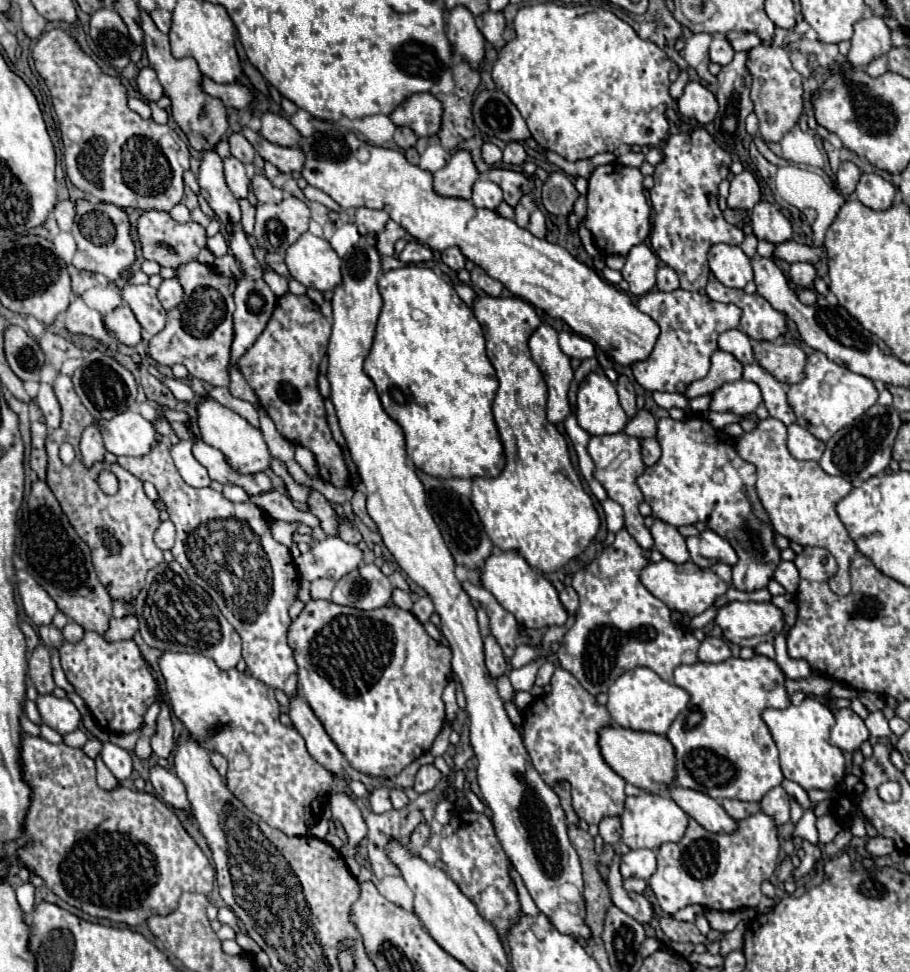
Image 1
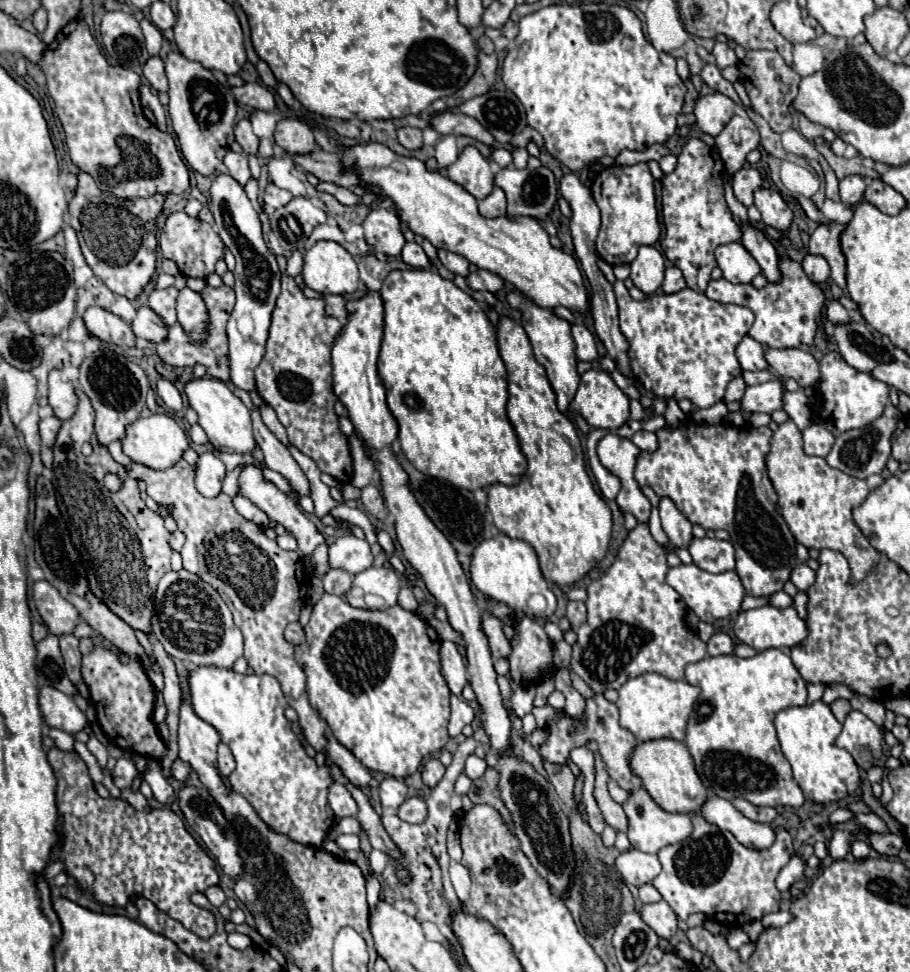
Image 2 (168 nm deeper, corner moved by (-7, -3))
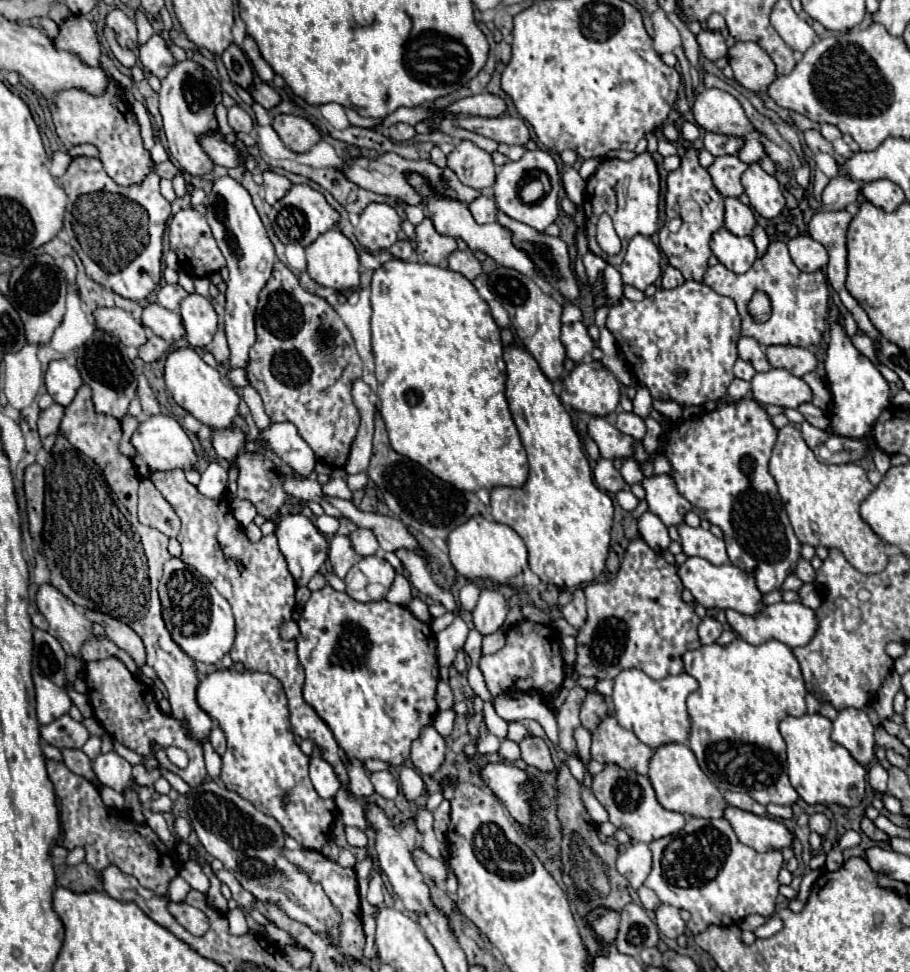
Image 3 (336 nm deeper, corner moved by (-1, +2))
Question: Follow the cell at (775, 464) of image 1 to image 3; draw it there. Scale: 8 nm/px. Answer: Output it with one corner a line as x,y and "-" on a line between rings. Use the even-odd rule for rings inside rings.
788,424
778,432
770,458
770,474
778,484
790,524
802,544
810,544
814,548
838,548
854,568
866,574
882,572
886,568
886,544
860,516
860,504
874,490
864,468
858,464
834,466
818,462
800,430

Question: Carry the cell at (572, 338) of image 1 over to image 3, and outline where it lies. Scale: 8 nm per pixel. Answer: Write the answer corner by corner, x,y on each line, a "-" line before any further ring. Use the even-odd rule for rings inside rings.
582,322
562,326
562,344
566,348
566,356
574,362
582,362
584,356
594,348
592,338
588,336
588,330

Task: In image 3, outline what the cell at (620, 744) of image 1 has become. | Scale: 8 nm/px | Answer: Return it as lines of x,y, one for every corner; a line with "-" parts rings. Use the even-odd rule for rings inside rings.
666,744
654,750
650,760
650,782
656,790
658,802
664,808
670,808
680,814
696,816
696,818
722,818
724,798
720,790
710,782
710,778
700,770
694,752
686,744

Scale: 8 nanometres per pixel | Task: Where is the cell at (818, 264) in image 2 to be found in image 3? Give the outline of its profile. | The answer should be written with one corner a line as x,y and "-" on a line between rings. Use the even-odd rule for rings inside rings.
798,234
790,238
788,248
794,264
804,272
816,272
818,268
824,268
828,264
826,248
808,234

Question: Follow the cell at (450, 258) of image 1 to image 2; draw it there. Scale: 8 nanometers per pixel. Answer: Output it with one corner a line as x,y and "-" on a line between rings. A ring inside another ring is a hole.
440,249
438,251
438,259
442,261
442,265
446,267
446,269
450,269
454,275
460,275
460,277
468,277
468,261
462,257
462,255
458,255
458,253
450,253
450,251
444,251
444,249

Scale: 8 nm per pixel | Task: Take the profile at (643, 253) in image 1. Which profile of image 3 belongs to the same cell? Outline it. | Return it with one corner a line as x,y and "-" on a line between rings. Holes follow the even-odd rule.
634,236
628,244
624,262
622,262
622,282
630,284
638,290
646,290
654,284
660,274
660,250
648,236

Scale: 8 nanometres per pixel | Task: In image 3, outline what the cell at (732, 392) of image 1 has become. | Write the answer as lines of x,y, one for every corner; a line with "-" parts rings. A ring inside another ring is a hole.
772,368
764,374
756,374
752,378
754,400
760,404
776,404
784,408
798,408
800,404
812,402
812,390
794,374

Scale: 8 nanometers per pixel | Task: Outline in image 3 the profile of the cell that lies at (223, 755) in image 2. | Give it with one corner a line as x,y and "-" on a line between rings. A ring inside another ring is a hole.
214,722
214,728
212,728
212,732
210,732
210,742
212,742
212,746
214,746
214,750
222,756
227,749
227,741
226,736
224,736
224,732
220,730
220,726

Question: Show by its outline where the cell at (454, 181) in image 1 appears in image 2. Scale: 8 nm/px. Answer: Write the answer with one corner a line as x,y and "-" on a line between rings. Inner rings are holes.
466,147
456,163
446,169
446,175
462,185
476,199
488,197
494,187
494,175
490,163
478,153
476,147

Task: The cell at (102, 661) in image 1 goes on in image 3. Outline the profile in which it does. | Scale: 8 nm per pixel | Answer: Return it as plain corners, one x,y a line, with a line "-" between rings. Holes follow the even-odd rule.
110,656
106,660
98,660
98,662
88,662
86,664
86,686
88,686
88,696
90,696
90,704
94,708
94,716
100,720
102,728
114,738
118,740
120,744
124,744
126,748
138,752
140,756
148,758
152,752
150,752
150,742
156,740
160,748
154,756
158,760
158,764
164,768
164,770
170,770
178,776
182,776
192,788
200,786
206,778
206,766
204,766
204,752
202,752
202,744
192,738
180,720
160,712
158,708
158,702
152,694
152,690
142,684
140,678
136,678
134,674
128,672
128,668
124,666
124,662
120,662
118,658
-
166,746
178,746
182,748
188,758
190,758
190,764
180,770
176,768
174,764
170,764
168,756
166,756

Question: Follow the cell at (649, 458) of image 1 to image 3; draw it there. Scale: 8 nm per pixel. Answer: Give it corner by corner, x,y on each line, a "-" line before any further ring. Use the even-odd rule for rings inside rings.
624,410
618,412
614,426
616,426
620,432
624,432
624,434
634,436
636,440
642,440
644,434
646,434
646,424
644,424
644,420
642,420
638,414
634,414
634,412
624,412

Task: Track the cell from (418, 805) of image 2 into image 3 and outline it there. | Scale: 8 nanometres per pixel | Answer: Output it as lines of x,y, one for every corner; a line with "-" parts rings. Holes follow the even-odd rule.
416,808
414,814
416,814
416,828
420,834
432,830
432,814
426,808

